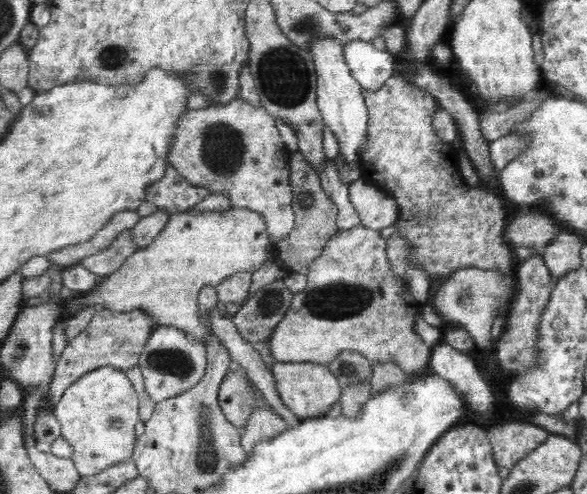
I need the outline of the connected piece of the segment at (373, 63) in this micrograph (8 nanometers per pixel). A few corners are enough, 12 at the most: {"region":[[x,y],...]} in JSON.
{"region":[[371,42],[343,46],[361,89],[374,92],[397,73],[396,56]]}

